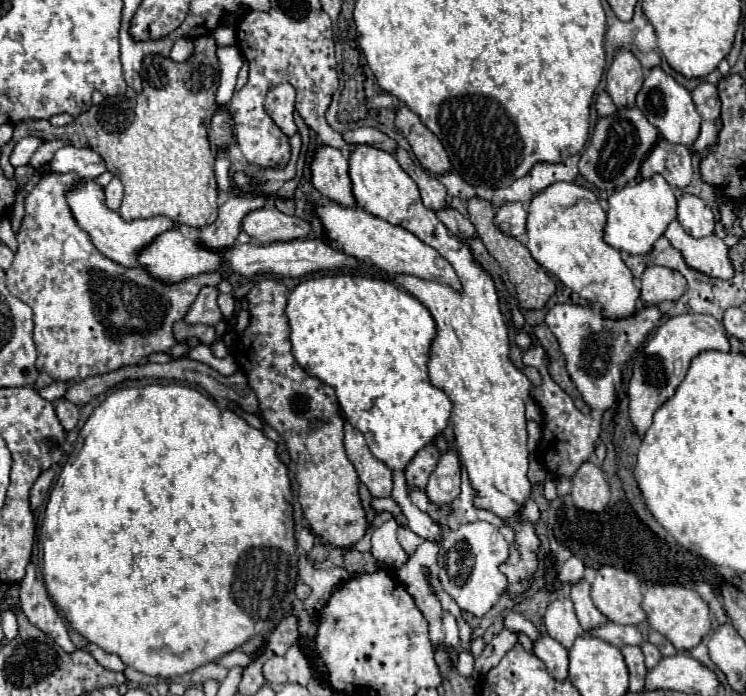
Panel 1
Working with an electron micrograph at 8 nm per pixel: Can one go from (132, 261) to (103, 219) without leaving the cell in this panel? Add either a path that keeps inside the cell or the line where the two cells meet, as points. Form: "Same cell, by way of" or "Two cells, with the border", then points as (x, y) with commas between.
Same cell, by way of (112, 242)

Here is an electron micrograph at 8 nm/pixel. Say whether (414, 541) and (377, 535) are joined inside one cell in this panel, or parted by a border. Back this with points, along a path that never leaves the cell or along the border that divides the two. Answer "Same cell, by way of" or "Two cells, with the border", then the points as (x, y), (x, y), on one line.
Two cells, with the border (399, 527), (399, 530), (397, 531), (398, 542), (402, 545), (402, 548), (404, 548), (404, 550), (409, 554), (409, 556)

